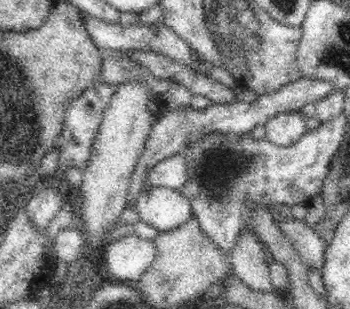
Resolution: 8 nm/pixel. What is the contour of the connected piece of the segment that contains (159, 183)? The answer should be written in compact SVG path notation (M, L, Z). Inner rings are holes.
M172 155L159 161L148 173L148 180L153 187L167 187L179 191L190 181L187 155Z

